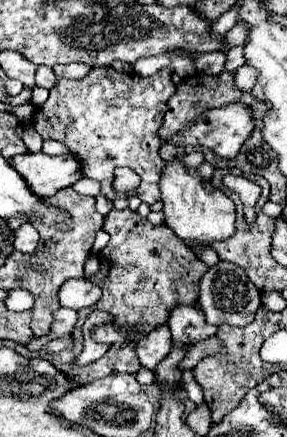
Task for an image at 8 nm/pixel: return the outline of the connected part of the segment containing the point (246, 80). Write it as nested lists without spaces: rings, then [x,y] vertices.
[[[241,66],[241,68],[237,70],[237,76],[235,76],[235,86],[237,86],[239,90],[251,92],[255,84],[257,84],[257,70],[253,70],[251,66]]]

